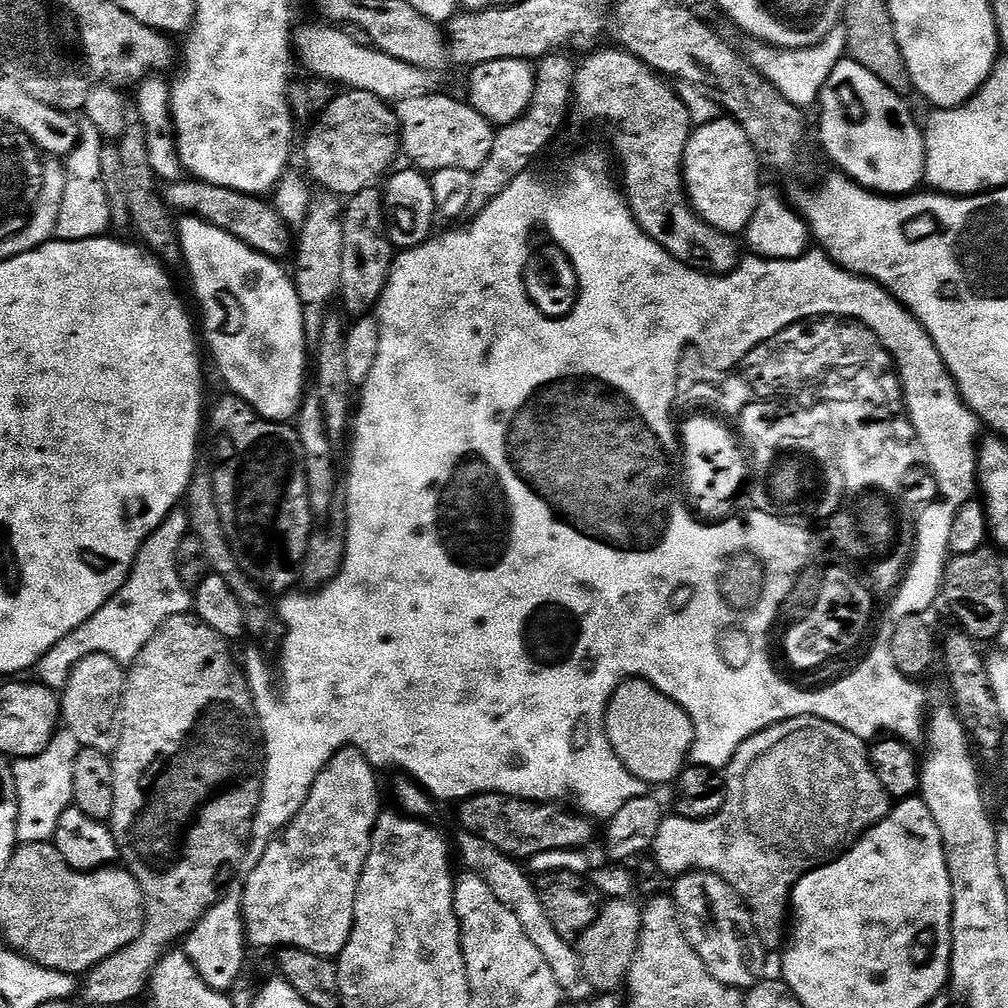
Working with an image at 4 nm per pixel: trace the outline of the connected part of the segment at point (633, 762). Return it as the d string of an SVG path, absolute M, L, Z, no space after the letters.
M625 678L616 685L608 699L604 729L622 766L645 785L671 785L680 779L680 772L686 767L692 750L692 719L682 706L675 704L666 693L659 692L646 678Z

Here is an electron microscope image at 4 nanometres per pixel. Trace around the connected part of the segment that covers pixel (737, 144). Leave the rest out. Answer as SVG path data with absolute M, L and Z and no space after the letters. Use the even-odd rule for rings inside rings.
M724 114L707 120L693 131L688 145L684 147L684 190L688 194L688 203L706 223L729 234L743 233L744 227L750 222L750 214L754 214L754 206L758 206L758 194L762 187L760 168L762 161L756 155L746 130L742 130L735 118Z

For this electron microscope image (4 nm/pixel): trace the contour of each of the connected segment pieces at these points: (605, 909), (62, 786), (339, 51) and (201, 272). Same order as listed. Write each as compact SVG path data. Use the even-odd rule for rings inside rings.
M608 898L600 905L600 912L594 918L594 922L590 922L590 926L586 926L586 930L575 941L574 947L578 958L582 962L582 970L584 977L592 983L593 989L599 993L608 994L615 991L616 987L623 985L628 979L628 971L634 962L634 954L638 950L638 938L642 930L642 918L640 913L642 911L641 905L635 904L635 899L625 898L616 900Z
M66 730L57 731L56 737L42 750L42 754L16 760L12 773L18 794L18 830L16 838L20 844L46 844L55 837L58 818L74 801L74 758L78 758L81 745L74 734Z
M319 22L320 24L304 24L295 29L294 52L309 68L309 73L325 81L337 80L345 84L345 89L355 90L360 94L377 96L385 102L396 102L401 98L413 94L422 96L425 92L435 92L441 86L440 72L432 72L429 68L419 68L414 64L407 64L398 58L386 55L378 48L367 43L355 40L351 31L337 26L332 22Z
M188 214L179 221L178 227L184 251L182 264L188 267L192 292L204 319L202 340L207 351L208 348L212 351L221 378L228 383L227 391L247 402L267 420L291 421L306 395L304 375L310 372L310 345L304 333L304 303L298 298L295 279L284 273L279 259L251 248L234 234L207 220Z

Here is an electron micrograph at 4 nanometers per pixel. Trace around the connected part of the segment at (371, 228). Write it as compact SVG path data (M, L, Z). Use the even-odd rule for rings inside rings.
M379 187L362 189L350 197L342 212L342 276L339 299L352 318L367 317L375 309L388 281L394 245L384 218L384 194Z

